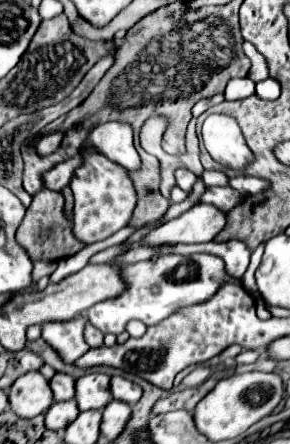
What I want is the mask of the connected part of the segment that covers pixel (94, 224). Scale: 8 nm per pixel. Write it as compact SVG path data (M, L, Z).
M82 146L82 166L76 168L70 188L74 192L74 236L82 244L94 244L98 240L106 240L120 228L128 226L132 212L138 204L138 194L134 188L134 182L126 168L120 164L108 160L104 154L100 154L92 146Z

